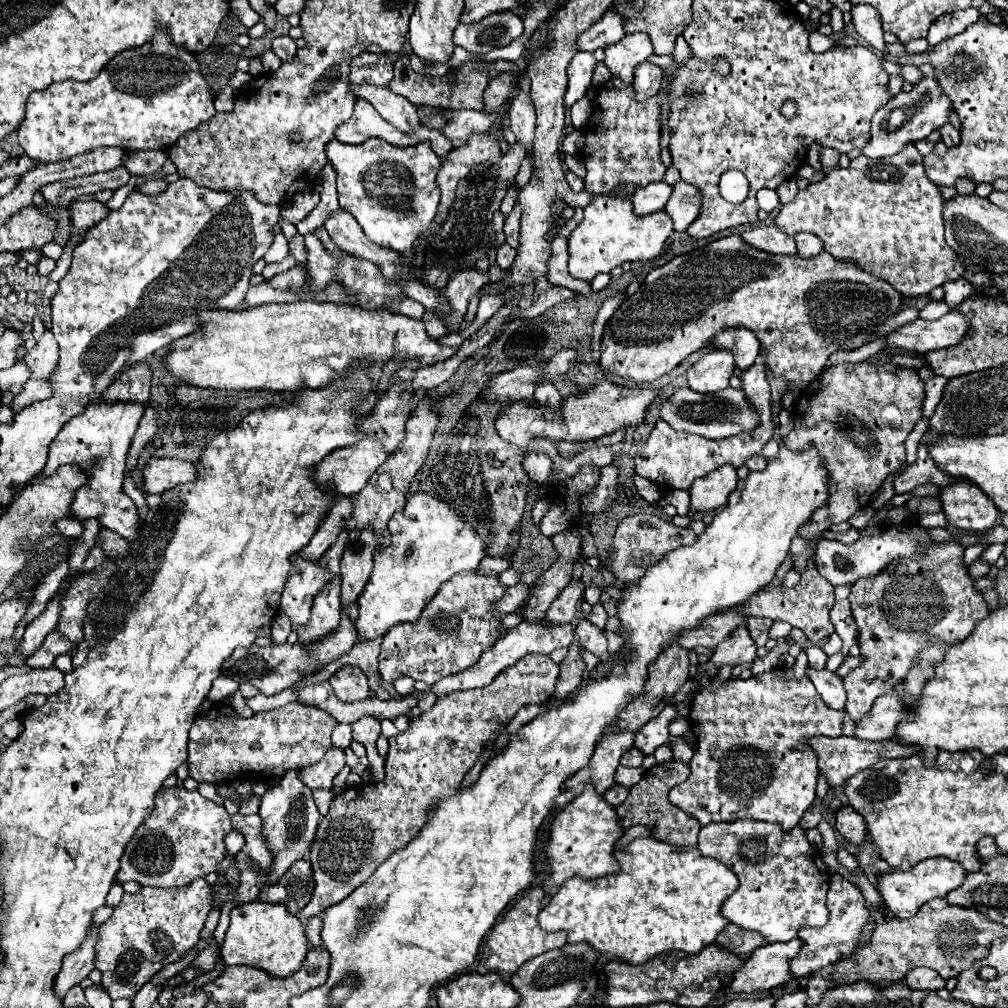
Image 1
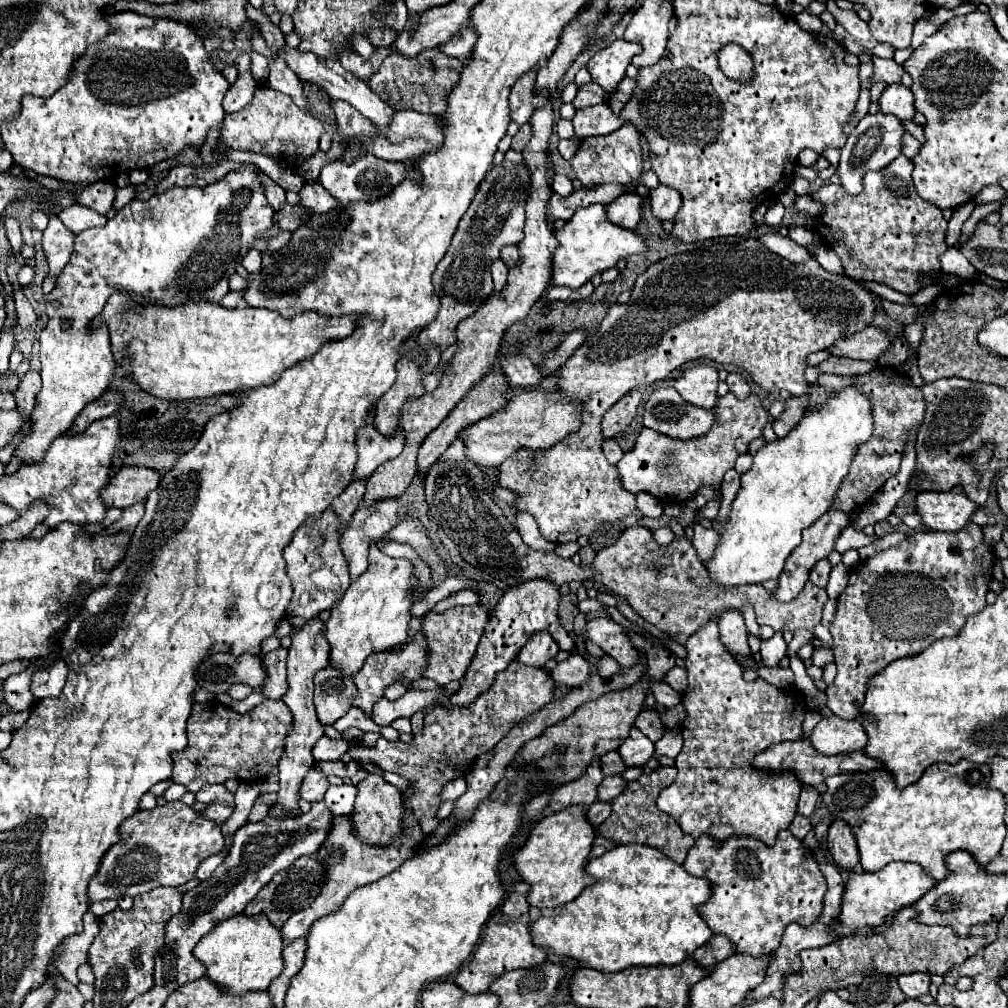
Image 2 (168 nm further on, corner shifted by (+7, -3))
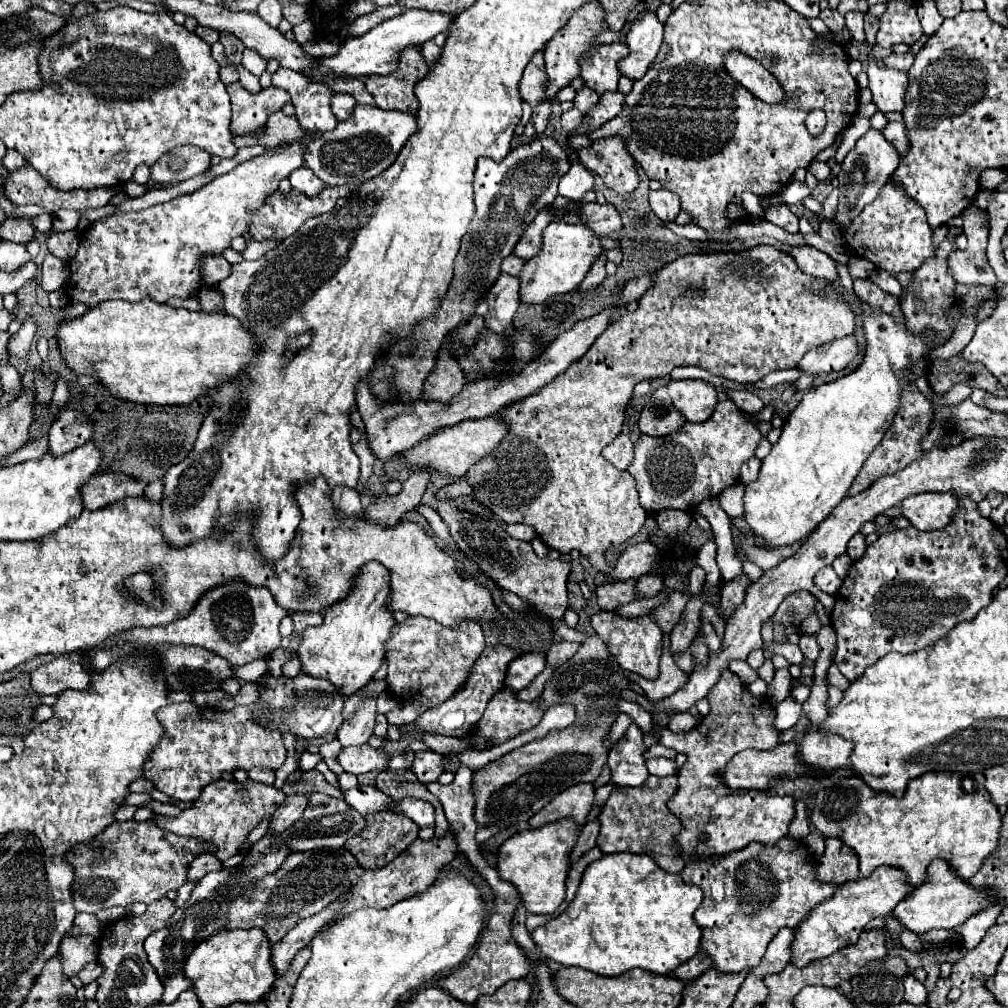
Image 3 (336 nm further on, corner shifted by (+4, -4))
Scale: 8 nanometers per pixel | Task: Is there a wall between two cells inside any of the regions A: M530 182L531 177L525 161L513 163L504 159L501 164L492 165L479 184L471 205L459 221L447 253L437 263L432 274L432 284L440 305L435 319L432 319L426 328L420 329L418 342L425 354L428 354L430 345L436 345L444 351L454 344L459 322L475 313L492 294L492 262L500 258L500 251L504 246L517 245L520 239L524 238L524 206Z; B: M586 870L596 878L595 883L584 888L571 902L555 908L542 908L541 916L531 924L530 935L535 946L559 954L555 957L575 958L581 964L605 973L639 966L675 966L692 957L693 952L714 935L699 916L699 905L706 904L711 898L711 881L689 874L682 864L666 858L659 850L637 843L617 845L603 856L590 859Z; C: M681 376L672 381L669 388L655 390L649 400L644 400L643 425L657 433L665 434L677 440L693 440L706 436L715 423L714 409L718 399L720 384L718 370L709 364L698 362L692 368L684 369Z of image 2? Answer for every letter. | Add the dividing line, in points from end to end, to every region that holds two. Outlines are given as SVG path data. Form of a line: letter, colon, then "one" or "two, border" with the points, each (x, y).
A: one
B: one
C: two, border (672, 385), (688, 403), (713, 409)

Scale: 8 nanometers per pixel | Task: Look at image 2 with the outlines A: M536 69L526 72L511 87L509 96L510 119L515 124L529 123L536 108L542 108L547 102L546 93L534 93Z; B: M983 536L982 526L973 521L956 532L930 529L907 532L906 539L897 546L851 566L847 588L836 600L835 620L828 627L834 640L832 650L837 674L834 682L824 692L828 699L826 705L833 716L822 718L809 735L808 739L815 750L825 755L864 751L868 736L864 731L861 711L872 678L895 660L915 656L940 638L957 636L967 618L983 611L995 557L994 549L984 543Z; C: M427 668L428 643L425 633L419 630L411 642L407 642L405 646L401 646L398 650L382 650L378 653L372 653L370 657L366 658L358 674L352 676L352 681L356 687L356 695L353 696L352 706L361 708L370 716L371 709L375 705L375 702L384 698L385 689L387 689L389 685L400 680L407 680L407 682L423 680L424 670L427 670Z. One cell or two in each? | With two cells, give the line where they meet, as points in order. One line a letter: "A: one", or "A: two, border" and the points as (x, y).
A: one
B: two, border (833, 715), (838, 715), (843, 719), (860, 717)
C: one

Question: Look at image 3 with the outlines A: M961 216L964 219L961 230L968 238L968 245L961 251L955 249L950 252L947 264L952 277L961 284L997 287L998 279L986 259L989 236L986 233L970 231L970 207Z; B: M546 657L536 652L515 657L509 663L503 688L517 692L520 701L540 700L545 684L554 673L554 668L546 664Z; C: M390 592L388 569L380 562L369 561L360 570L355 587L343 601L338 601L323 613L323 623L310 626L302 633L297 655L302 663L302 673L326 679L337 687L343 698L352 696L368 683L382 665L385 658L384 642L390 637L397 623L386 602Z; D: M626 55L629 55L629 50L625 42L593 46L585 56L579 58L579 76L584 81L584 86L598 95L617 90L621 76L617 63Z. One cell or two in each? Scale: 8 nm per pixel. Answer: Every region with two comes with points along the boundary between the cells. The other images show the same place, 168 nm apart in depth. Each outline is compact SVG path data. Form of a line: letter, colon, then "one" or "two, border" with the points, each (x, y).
A: one
B: two, border (546, 665), (526, 686), (517, 692)
C: one
D: one

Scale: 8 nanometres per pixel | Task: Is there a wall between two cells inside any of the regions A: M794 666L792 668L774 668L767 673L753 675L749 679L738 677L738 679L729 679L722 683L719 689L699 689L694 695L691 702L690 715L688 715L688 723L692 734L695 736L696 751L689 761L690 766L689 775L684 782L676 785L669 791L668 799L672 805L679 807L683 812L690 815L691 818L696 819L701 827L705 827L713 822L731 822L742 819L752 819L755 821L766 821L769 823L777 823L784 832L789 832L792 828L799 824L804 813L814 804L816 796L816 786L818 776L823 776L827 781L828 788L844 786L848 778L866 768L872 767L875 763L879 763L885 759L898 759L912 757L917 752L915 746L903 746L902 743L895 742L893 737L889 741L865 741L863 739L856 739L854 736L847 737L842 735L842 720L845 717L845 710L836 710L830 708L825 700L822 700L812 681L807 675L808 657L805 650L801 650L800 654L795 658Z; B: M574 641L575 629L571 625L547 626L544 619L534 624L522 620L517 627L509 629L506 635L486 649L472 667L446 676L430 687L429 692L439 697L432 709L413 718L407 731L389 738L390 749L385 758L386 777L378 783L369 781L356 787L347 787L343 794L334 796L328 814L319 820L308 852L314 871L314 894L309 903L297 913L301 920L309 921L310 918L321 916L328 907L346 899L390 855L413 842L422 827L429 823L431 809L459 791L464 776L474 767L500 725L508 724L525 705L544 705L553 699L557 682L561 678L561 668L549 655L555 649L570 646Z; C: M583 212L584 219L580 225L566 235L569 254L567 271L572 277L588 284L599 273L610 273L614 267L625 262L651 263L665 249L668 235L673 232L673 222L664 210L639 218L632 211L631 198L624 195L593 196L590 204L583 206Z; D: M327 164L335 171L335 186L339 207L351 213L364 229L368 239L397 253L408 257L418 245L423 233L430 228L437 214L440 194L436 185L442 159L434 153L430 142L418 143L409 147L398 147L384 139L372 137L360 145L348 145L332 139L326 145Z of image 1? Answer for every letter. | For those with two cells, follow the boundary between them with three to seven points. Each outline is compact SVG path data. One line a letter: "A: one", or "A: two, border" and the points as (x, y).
A: two, border (841, 734), (832, 737), (815, 735), (805, 741), (817, 757), (820, 774)
B: two, border (548, 656), (526, 654), (506, 666), (488, 684), (454, 690), (439, 698)
C: one
D: one

